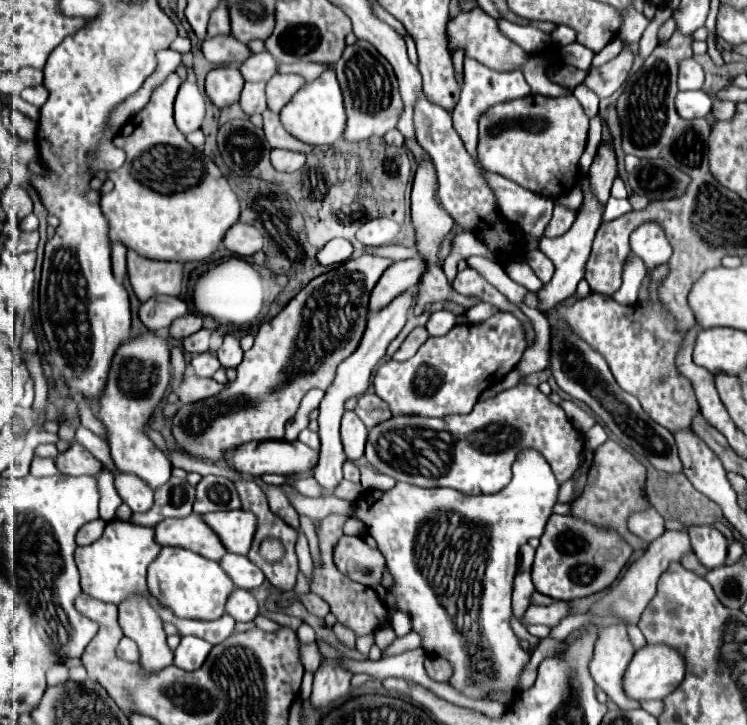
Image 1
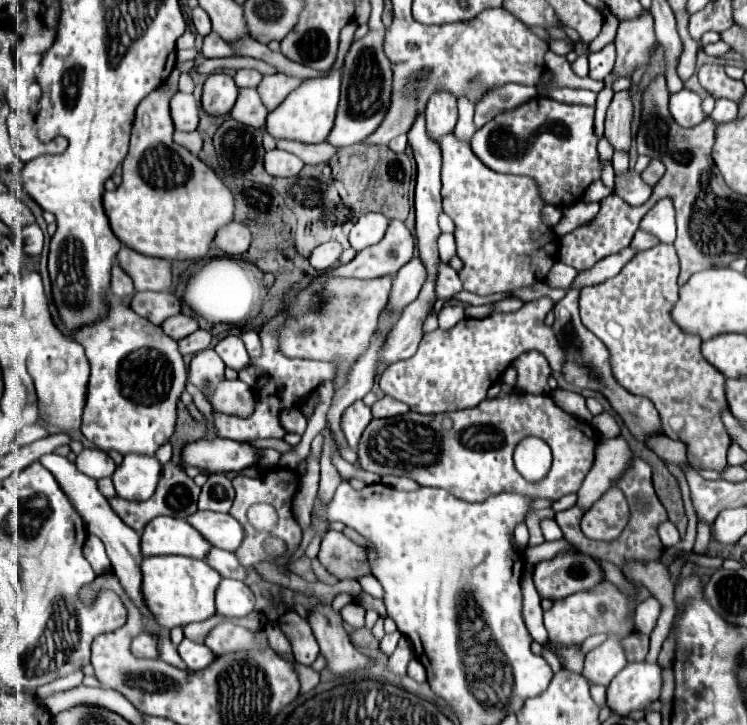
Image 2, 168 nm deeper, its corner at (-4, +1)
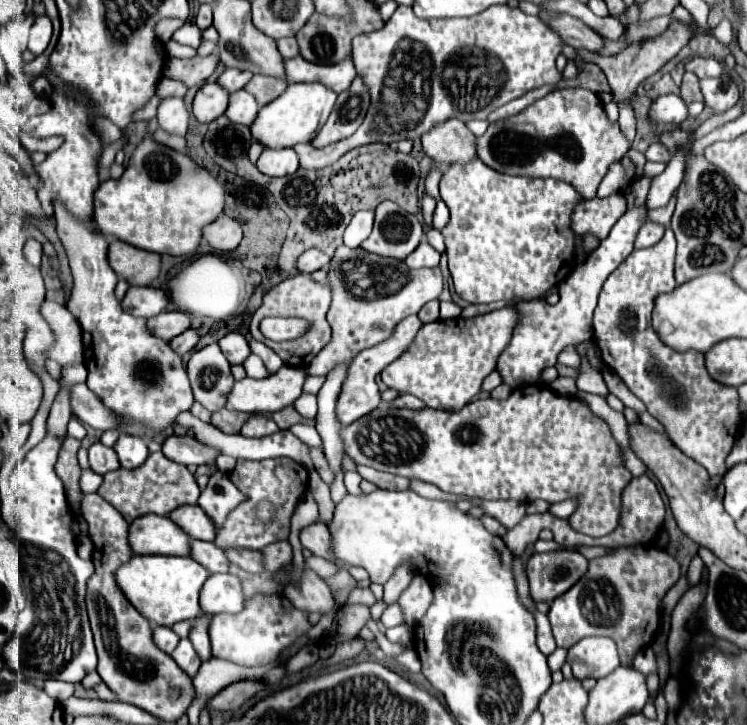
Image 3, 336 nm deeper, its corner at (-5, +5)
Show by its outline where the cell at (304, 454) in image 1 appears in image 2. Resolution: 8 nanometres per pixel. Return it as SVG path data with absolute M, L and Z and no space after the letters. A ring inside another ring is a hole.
M202 438L188 442L182 448L182 462L206 472L240 472L256 464L258 450L246 442L236 442L228 438Z

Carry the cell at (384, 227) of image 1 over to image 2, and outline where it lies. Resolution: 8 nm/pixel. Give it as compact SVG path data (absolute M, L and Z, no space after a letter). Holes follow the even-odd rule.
M366 214L360 216L354 228L350 230L348 242L358 252L362 248L368 248L382 240L384 228L388 228L388 218L384 214Z

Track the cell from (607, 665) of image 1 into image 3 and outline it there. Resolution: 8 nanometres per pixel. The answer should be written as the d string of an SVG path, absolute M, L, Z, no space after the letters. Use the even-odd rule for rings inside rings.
M597 636L585 638L569 648L567 656L573 676L579 680L585 678L603 678L611 674L621 662L617 654L617 644L597 644Z

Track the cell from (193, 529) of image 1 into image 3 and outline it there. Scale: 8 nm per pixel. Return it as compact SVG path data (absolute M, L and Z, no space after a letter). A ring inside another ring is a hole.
M147 514L129 526L129 544L133 554L169 554L169 556L189 556L191 536L181 532L181 528L169 518Z

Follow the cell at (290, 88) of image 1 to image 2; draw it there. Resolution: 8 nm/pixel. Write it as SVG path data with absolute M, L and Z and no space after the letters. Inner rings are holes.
M270 74L270 76L264 76L262 82L256 86L264 106L268 110L274 110L294 88L300 86L302 80L296 80L296 78L290 78L290 76L284 76L284 74Z

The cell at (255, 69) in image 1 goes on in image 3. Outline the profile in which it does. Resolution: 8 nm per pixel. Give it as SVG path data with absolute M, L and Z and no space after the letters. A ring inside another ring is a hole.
M227 68L221 76L219 76L219 84L223 88L227 88L229 92L237 92L241 88L245 88L245 84L253 78L251 72L243 72L243 70L233 70L233 68Z

